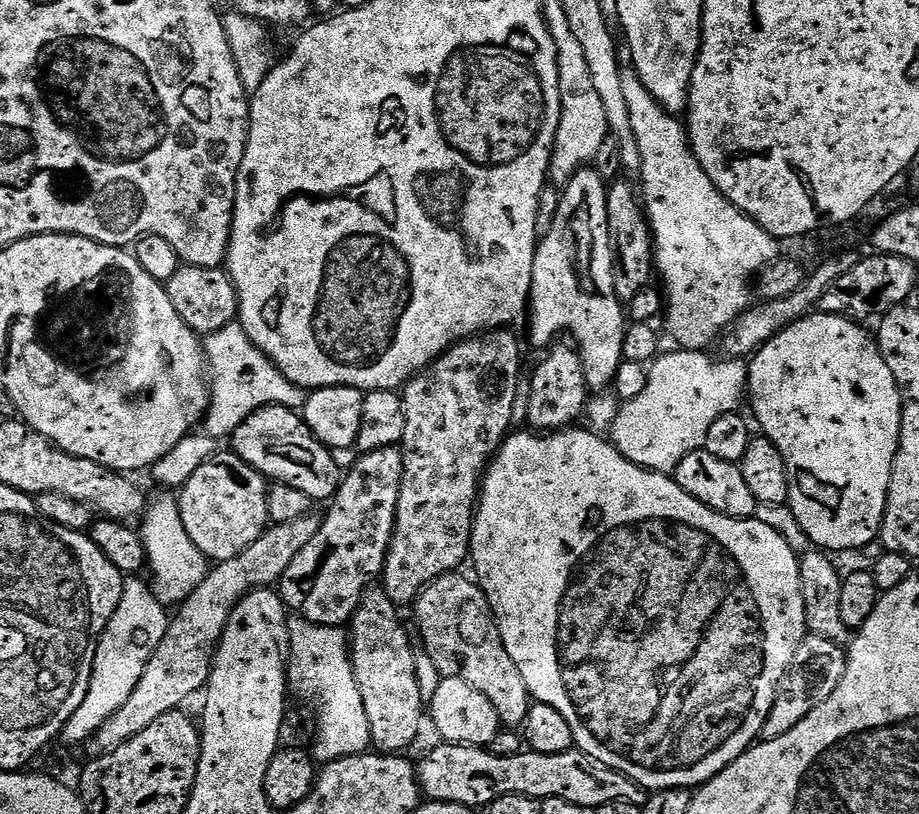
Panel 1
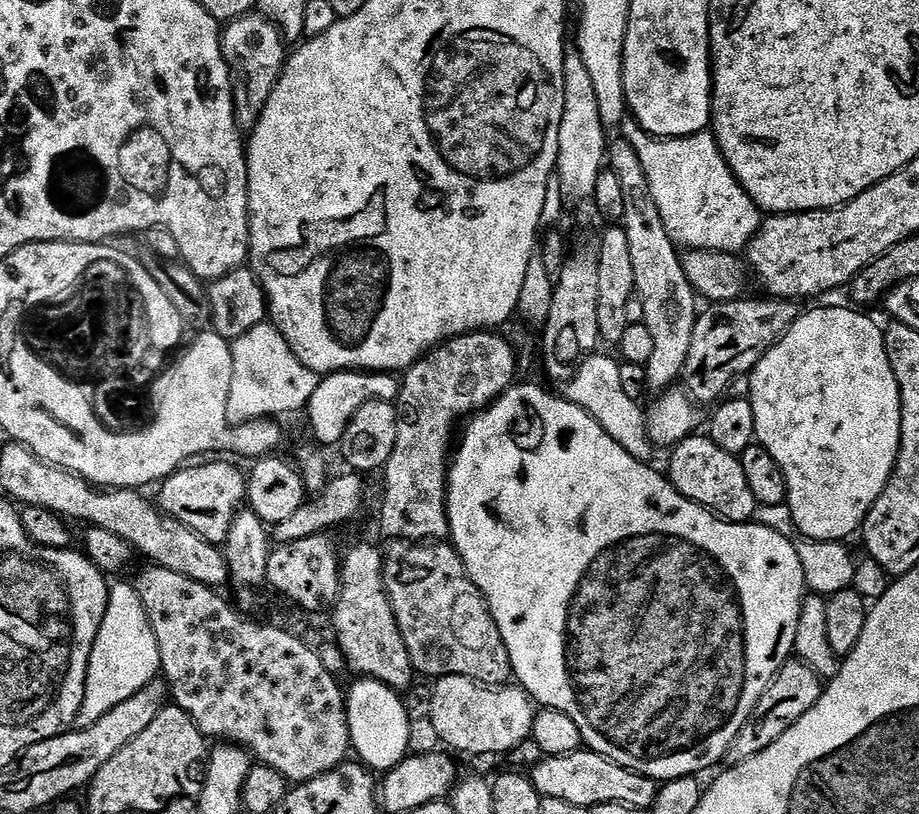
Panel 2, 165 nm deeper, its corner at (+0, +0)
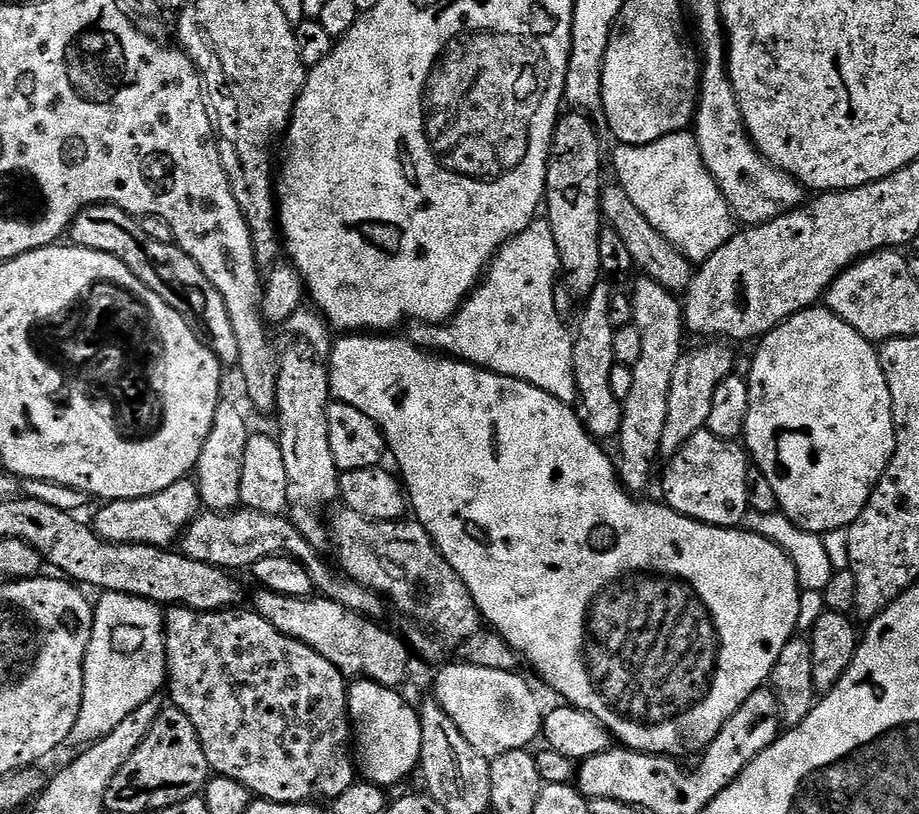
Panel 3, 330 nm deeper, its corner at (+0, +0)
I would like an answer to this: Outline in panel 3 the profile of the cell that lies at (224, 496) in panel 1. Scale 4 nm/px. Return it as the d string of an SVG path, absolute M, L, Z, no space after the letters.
M185 478L174 482L174 486L166 486L166 490L158 490L158 494L150 494L133 500L110 500L99 505L94 527L97 534L106 542L115 544L149 544L166 548L175 545L183 536L185 528L201 515L200 490L191 479Z

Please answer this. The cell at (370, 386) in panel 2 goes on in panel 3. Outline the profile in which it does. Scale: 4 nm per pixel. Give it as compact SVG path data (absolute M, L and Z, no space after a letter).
M400 334L341 335L340 340L337 339L332 345L330 353L332 361L329 359L326 364L332 395L339 403L354 406L354 410L362 410L362 414L366 414L366 418L373 420L384 431L387 451L390 453L391 459L392 456L396 459L397 466L395 465L395 467L398 469L398 475L406 489L411 511L416 511L415 519L428 531L430 538L438 546L442 558L446 558L446 562L450 562L450 566L454 566L458 578L462 578L462 582L466 582L466 590L470 590L470 594L478 606L481 617L486 621L487 627L491 631L497 632L511 648L515 649L526 661L526 664L529 664L564 699L561 701L567 702L571 707L582 710L594 718L598 718L598 722L602 722L602 726L606 726L606 730L612 735L613 741L619 742L623 747L633 748L636 752L654 752L658 756L673 758L692 758L703 753L704 749L709 748L714 742L714 738L718 738L718 730L722 730L722 726L726 726L726 722L740 709L742 702L746 702L746 698L750 698L750 694L754 694L759 688L763 688L769 683L774 670L774 662L778 662L778 654L782 654L782 646L786 646L786 642L790 642L797 635L796 623L800 620L802 593L800 578L796 575L796 568L790 562L790 558L778 546L774 546L774 542L770 542L753 532L745 532L739 527L715 528L709 524L692 520L688 516L678 514L663 502L651 504L650 501L644 500L648 498L637 498L624 487L620 480L620 473L616 470L613 457L608 457L600 449L603 448L601 441L588 433L587 428L584 427L583 419L578 415L577 409L573 405L563 404L558 398L546 394L546 390L538 390L538 386L530 386L518 378L510 378L497 372L487 372L485 368L478 368L475 364L461 362L456 358L445 358L440 354L425 354L418 346L414 346L411 340L403 335L400 335L401 337L396 335Z

